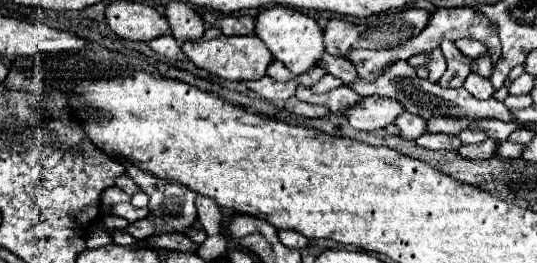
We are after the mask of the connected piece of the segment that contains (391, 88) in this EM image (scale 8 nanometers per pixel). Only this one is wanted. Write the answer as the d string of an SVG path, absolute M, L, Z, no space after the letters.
M395 62L393 66L389 66L389 70L373 80L373 82L363 82L359 80L357 84L351 86L357 94L363 96L387 96L387 98L395 98L399 102L403 102L407 112L413 114L423 114L423 118L431 118L431 116L453 116L453 118L497 118L503 122L515 122L515 118L511 116L511 112L505 108L503 102L489 98L489 100L477 100L475 96L471 96L465 88L441 88L439 84L433 84L429 80L419 80L415 70L407 64L407 62Z

